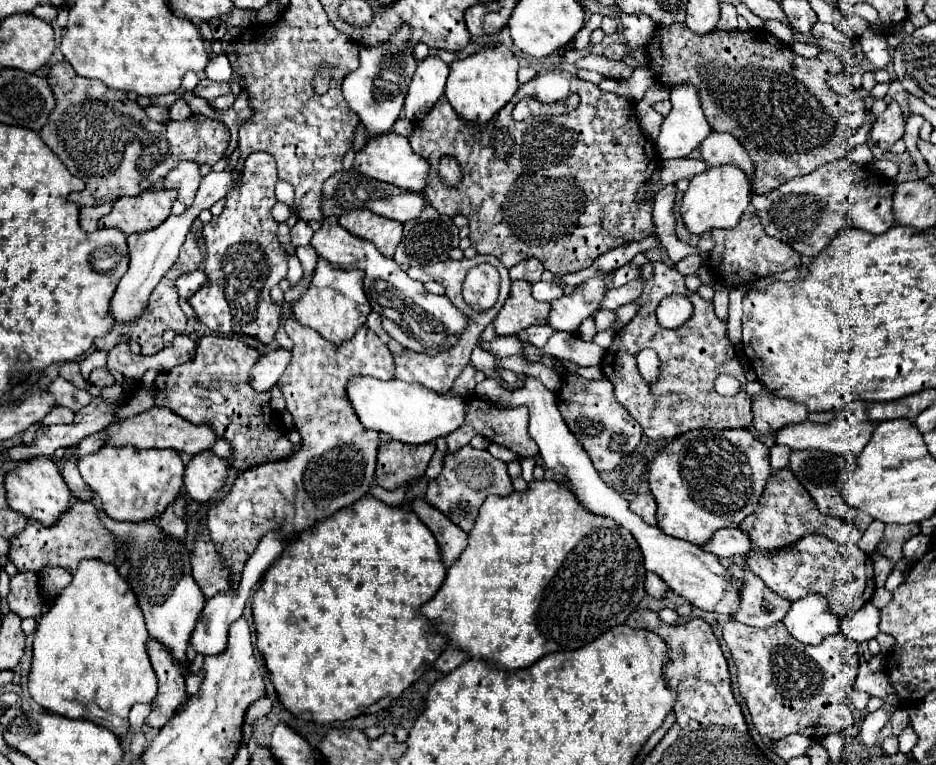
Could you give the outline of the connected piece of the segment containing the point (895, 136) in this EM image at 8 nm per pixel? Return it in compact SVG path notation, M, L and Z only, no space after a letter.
M890 101L886 111L876 117L874 125L872 125L872 131L870 131L870 137L872 137L872 143L884 151L888 151L900 137L904 135L904 115L902 115L902 109L896 101Z

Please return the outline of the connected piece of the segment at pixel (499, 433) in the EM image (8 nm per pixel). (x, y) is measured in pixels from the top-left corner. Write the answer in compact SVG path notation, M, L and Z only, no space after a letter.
M470 397L466 401L466 421L462 427L458 427L456 431L452 431L450 435L446 435L446 455L456 453L460 447L468 445L470 439L474 435L484 435L488 441L498 443L508 447L510 451L514 451L520 457L534 457L538 453L536 443L532 443L532 437L528 435L528 407L498 407L486 399L480 397Z

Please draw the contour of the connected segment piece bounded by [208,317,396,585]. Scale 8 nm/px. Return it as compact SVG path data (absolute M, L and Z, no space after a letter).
M294 317L284 321L284 329L294 341L294 349L292 361L278 385L282 387L286 409L292 413L294 425L302 435L302 449L290 459L242 471L226 497L208 509L208 529L216 547L220 547L224 563L232 569L232 585L240 579L244 563L264 533L284 529L288 535L312 527L316 521L364 497L374 481L376 449L380 445L378 431L360 425L346 399L346 383L354 375L392 379L396 367L394 355L368 325L362 325L352 339L340 345L328 343L320 333L296 323Z

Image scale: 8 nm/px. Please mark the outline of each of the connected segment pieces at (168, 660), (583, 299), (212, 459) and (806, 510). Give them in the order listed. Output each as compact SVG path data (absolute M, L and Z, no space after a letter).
M154 639L148 640L148 655L152 667L158 675L158 695L152 703L152 711L146 717L146 725L152 729L164 727L172 715L186 703L188 693L184 685L184 675L172 655L162 649L162 645Z
M588 279L578 289L574 289L572 295L564 295L552 301L548 323L556 327L556 331L576 333L580 323L598 309L604 293L606 289L602 279Z
M202 451L194 455L186 465L184 473L184 491L188 497L204 503L224 485L228 473L228 461L214 455L212 451Z
M788 467L778 469L770 475L764 495L756 507L756 511L752 515L748 515L740 527L750 535L752 539L752 549L762 549L766 553L780 549L784 545L790 545L794 541L798 541L800 537L804 537L806 533L822 533L826 537L830 537L836 543L844 543L844 545L856 545L858 539L862 537L862 533L856 529L854 523L842 521L840 517L828 517L822 515L814 503L814 499L808 495L808 491L796 481L796 477L792 475L792 471Z

